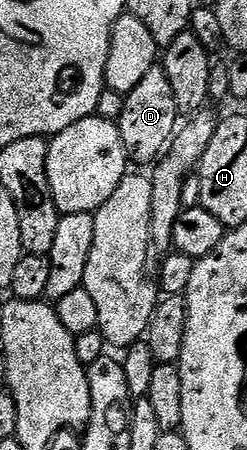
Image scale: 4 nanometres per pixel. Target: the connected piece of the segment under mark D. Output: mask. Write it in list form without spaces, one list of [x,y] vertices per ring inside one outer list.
[[[163,66],[152,67],[150,73],[146,73],[146,77],[138,81],[138,85],[134,85],[132,92],[124,96],[124,103],[118,126],[122,133],[122,145],[126,149],[129,160],[133,164],[155,164],[178,130],[174,89],[170,89],[170,77],[164,72]]]

